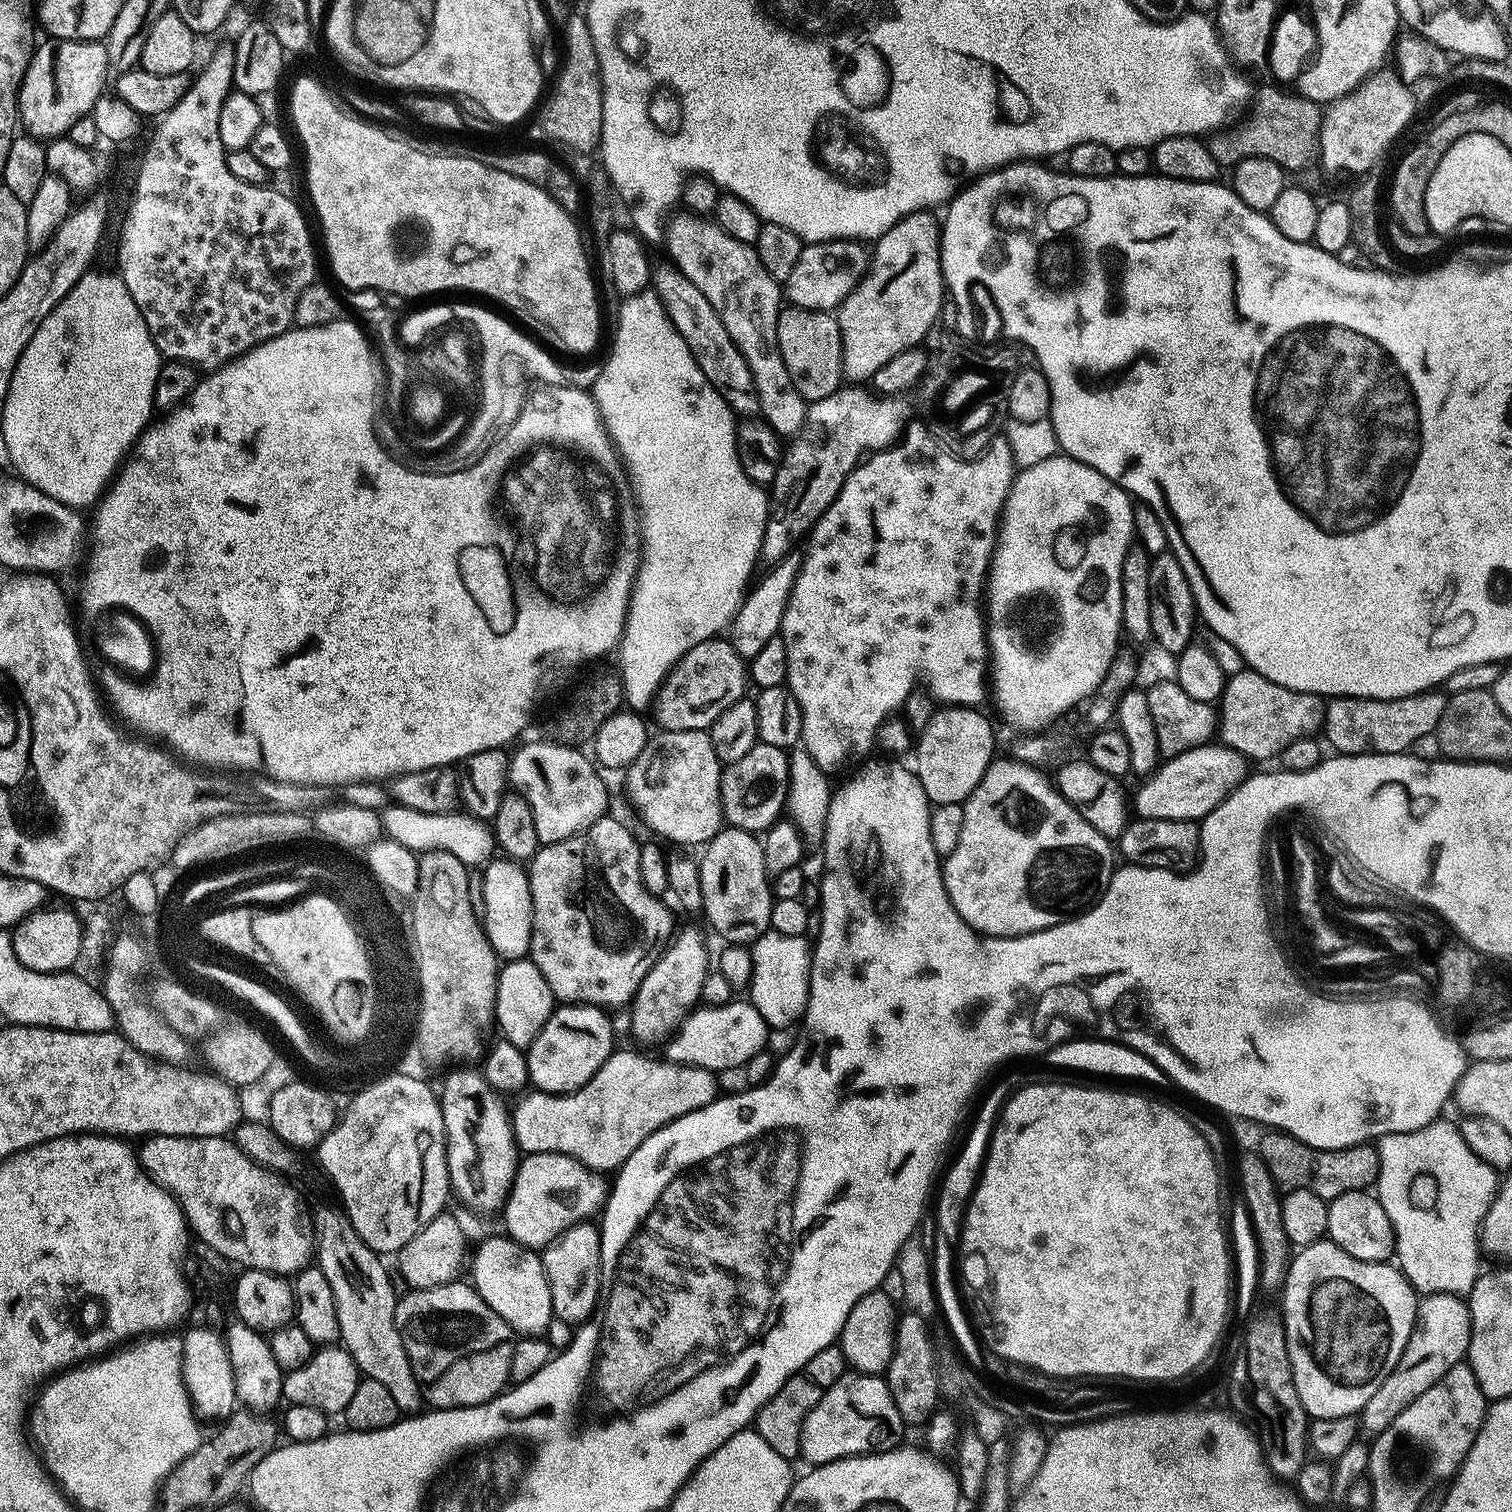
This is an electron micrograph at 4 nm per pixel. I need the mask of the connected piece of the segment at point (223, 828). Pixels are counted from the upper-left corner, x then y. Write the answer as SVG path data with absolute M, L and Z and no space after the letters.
M252 810L247 814L223 814L207 821L200 834L186 839L172 854L168 868L172 872L184 872L195 864L212 864L215 860L228 860L231 856L240 856L243 852L252 852L255 848L268 848L271 844L280 844L283 840L292 840L310 828L310 820L304 814L294 812L270 812Z

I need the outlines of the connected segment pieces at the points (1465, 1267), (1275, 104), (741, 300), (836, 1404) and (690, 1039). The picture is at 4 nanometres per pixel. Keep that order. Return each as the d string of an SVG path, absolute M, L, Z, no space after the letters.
M1437 1118L1422 1130L1381 1136L1378 1141L1380 1150L1380 1169L1374 1185L1374 1195L1379 1200L1390 1226L1396 1235L1395 1259L1404 1277L1420 1294L1448 1292L1451 1296L1463 1297L1474 1286L1472 1276L1472 1232L1479 1234L1476 1220L1483 1222L1484 1215L1496 1196L1492 1182L1498 1178L1495 1168L1486 1166L1462 1138L1455 1123Z
M1274 87L1276 88L1262 89L1257 96L1255 93L1251 105L1252 117L1241 128L1236 128L1233 132L1221 131L1216 134L1221 136L1211 137L1212 153L1221 166L1235 166L1246 158L1270 158L1270 162L1278 162L1285 173L1292 174L1302 171L1311 160L1313 163L1317 159L1322 125L1321 105L1307 100L1295 91L1283 92L1283 87Z
M691 214L683 215L673 215L666 230L666 245L668 244L668 252L672 255L671 263L679 268L682 274L686 274L686 278L690 278L690 282L694 282L694 286L698 286L702 294L706 294L706 302L710 302L710 306L718 310L718 318L722 318L726 334L730 334L730 338L734 338L734 346L742 350L742 358L746 358L746 366L750 366L750 374L754 374L754 386L760 399L759 415L763 422L770 425L777 436L791 438L803 426L808 404L802 394L798 394L790 378L790 370L786 370L786 362L782 362L782 350L778 350L776 323L782 307L781 285L768 273L766 266L762 266L762 258L758 258L753 245L730 238L730 234L726 234L726 230L722 230L720 225L711 219Z
M849 1370L834 1386L823 1389L818 1406L804 1420L800 1456L808 1459L809 1465L828 1464L831 1460L846 1460L849 1456L866 1456L873 1452L888 1452L901 1443L906 1425L883 1375L868 1376L864 1372Z
M733 998L727 1003L717 1004L715 1006L697 1006L684 1017L680 1027L672 1032L667 1041L668 1054L667 1059L674 1064L684 1064L690 1068L705 1068L717 1074L728 1072L731 1068L743 1069L754 1058L754 1054L765 1051L770 1029L762 1014L747 999L739 1000Z

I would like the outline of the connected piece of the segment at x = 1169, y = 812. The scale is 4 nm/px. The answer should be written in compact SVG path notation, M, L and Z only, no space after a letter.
M1219 742L1199 744L1182 754L1167 757L1159 767L1141 779L1144 781L1136 788L1135 815L1142 820L1199 822L1209 816L1244 781L1249 772L1249 761L1240 752Z

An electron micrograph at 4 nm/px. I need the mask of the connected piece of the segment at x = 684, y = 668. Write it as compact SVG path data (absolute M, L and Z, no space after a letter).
M713 638L698 642L669 672L654 701L654 713L661 729L698 730L711 729L712 724L734 702L745 699L744 687L749 687L750 676L746 662L734 650L731 639Z

